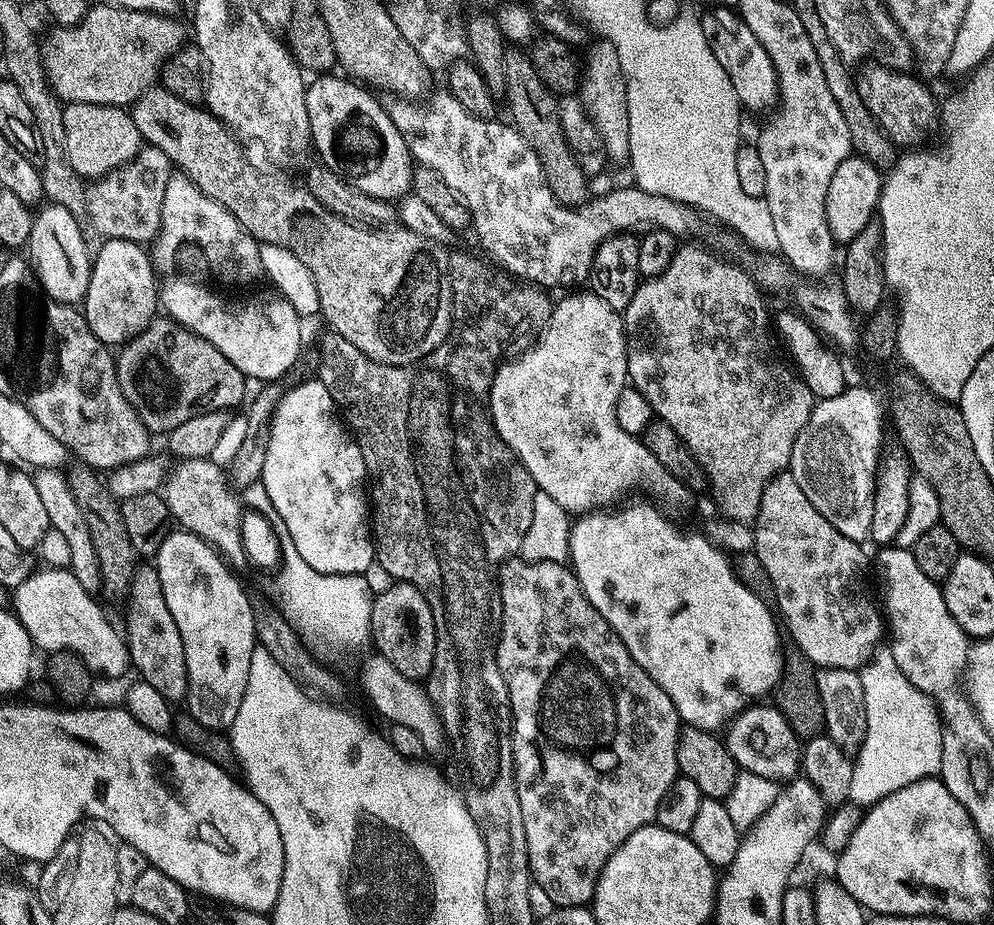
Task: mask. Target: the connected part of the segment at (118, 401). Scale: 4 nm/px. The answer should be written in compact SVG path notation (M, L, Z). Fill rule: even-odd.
M57 300L52 304L52 324L56 324L56 332L64 336L64 384L56 384L52 392L32 396L28 404L32 404L30 414L34 414L39 424L58 438L75 459L77 456L92 468L113 470L147 457L150 433L134 406L130 406L118 382L118 374L112 376L112 367L116 364L108 364L110 356L104 356L109 345L100 348L103 342L96 344L99 338L92 340L95 334L88 336L90 326L84 328L86 318L80 320L83 314L75 304L63 304Z

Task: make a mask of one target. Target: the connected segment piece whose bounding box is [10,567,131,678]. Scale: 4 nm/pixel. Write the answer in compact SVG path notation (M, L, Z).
M41 569L33 571L13 589L10 600L15 616L27 630L33 645L46 654L76 652L97 675L118 678L129 672L131 656L127 641L110 624L93 593L85 590L70 569Z

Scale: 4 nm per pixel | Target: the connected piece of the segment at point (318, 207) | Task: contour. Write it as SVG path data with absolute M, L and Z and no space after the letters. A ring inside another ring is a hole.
M162 86L142 93L130 111L145 145L162 150L202 194L226 206L260 244L282 246L302 261L314 278L314 286L318 286L319 315L324 316L339 339L350 342L350 346L383 364L414 364L448 337L452 327L452 278L448 274L450 252L445 245L423 234L414 234L414 230L399 222L391 226L353 223L318 202L303 183L295 184L290 177L279 176L276 172L259 172L244 157L241 141L227 124L212 115L207 107L182 102L182 98L170 94Z

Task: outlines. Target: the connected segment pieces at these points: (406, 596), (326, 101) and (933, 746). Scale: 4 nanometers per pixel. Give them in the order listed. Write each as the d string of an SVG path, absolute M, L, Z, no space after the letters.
M399 582L389 583L389 588L384 588L375 593L370 610L370 640L376 643L375 651L390 666L395 666L401 674L411 680L427 681L430 670L434 666L434 650L436 649L436 631L434 630L434 614L430 614L430 602L422 598L422 594L409 584Z
M336 74L309 79L304 90L310 144L320 155L319 163L364 194L397 201L412 187L414 161L407 142L398 134L398 126L390 122L383 103L375 100L363 83L344 74L332 75Z
M877 646L872 656L859 669L862 682L862 694L866 706L866 738L860 744L854 756L852 769L854 778L850 778L850 794L848 800L861 810L867 810L878 803L886 794L894 794L894 790L902 790L902 786L910 786L910 782L931 780L939 777L942 766L942 730L940 729L940 714L930 697L922 694L898 670L898 662L894 662L891 647Z

